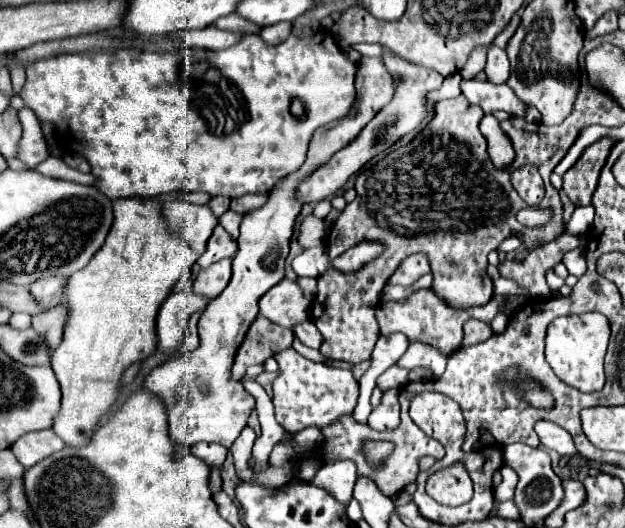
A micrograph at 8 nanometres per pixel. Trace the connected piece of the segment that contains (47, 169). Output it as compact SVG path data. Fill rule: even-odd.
M48 156L44 162L40 162L36 166L36 170L44 176L52 176L52 178L60 178L60 180L70 180L70 182L78 182L78 184L94 184L94 176L92 174L80 174L78 170L70 168L62 156Z

